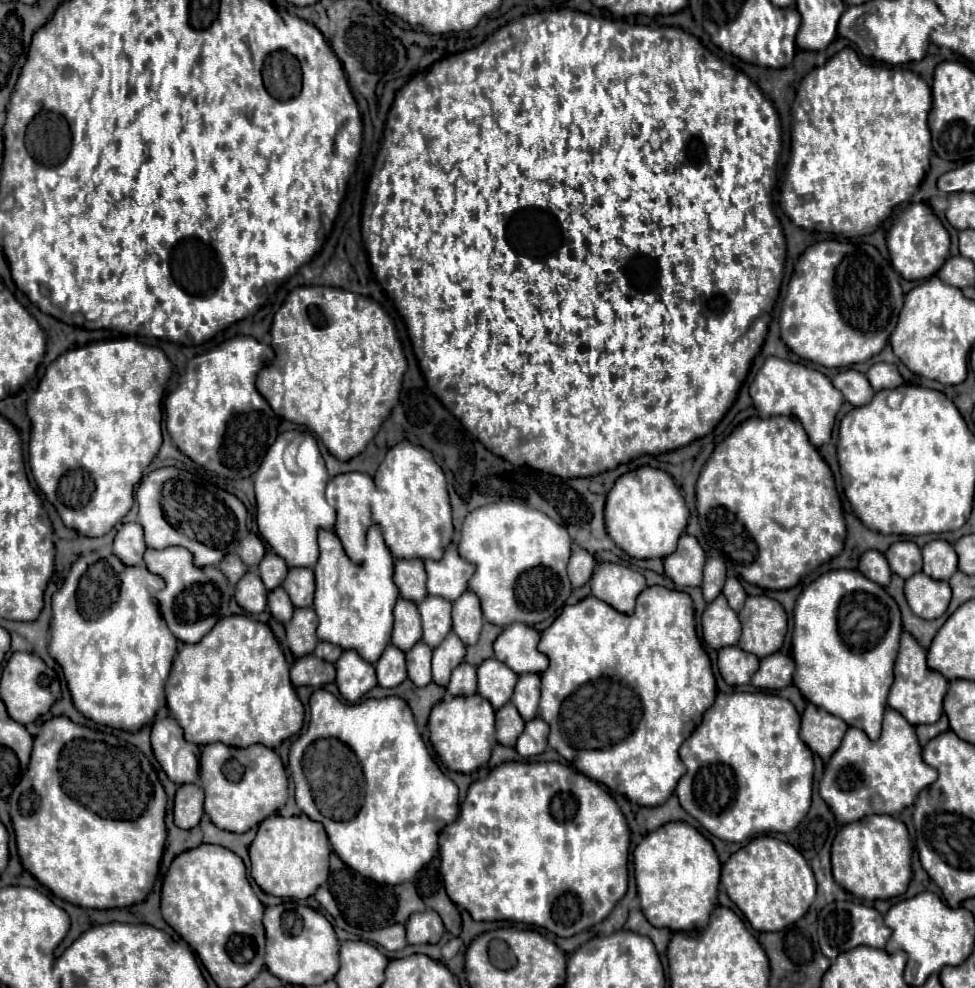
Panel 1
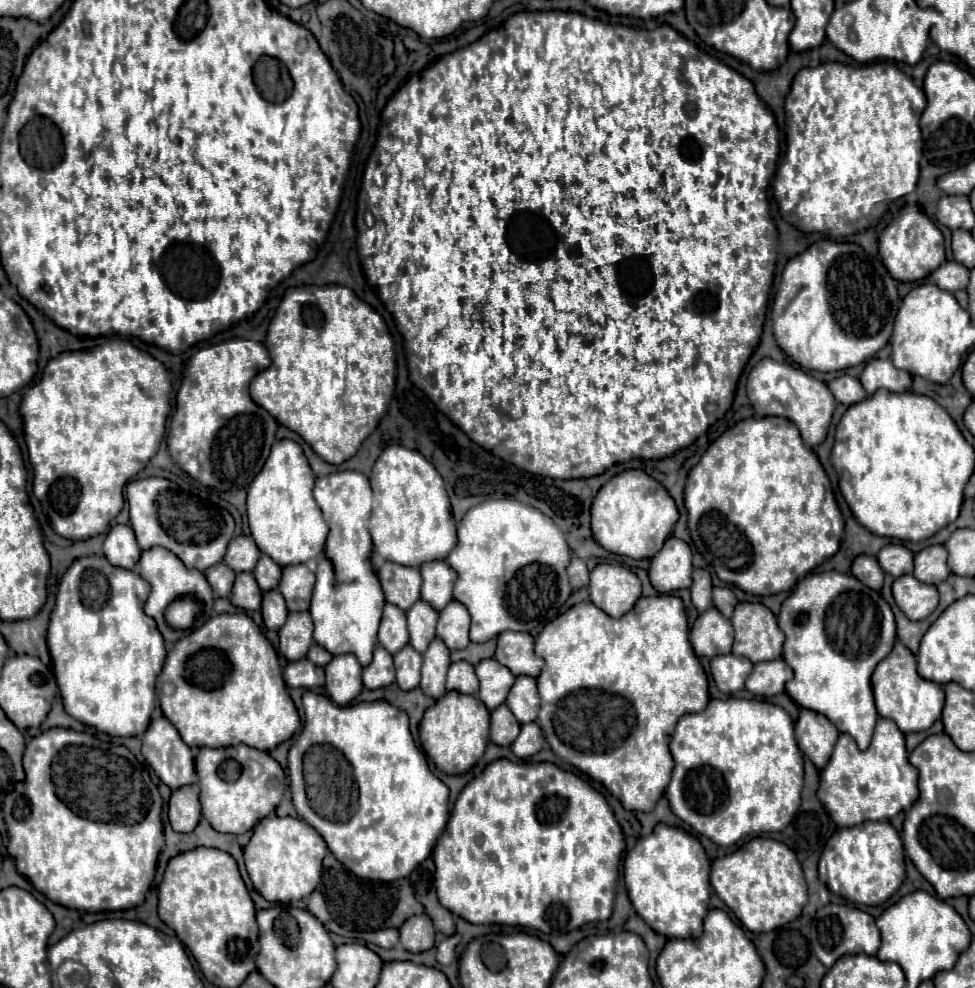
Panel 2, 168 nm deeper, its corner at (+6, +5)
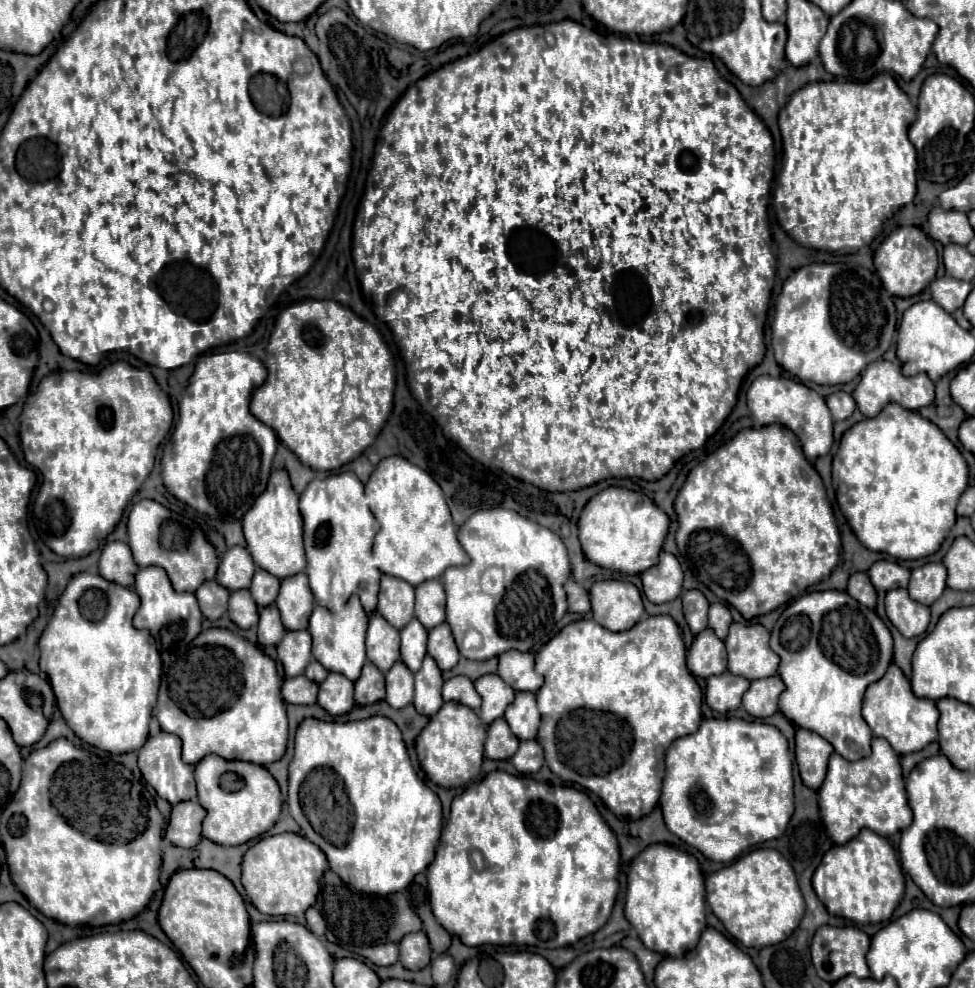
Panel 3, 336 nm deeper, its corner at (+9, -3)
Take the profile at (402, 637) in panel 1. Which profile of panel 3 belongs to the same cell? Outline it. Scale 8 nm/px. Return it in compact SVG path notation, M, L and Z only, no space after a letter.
M378 612L370 616L368 636L366 636L366 654L368 660L378 666L382 672L400 658L400 632L386 622Z

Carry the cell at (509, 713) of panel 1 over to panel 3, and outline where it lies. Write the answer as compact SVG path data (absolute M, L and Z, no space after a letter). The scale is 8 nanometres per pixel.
M504 718L494 720L488 726L488 738L484 744L486 756L492 760L510 760L518 750L518 738L512 734L510 726L506 726Z

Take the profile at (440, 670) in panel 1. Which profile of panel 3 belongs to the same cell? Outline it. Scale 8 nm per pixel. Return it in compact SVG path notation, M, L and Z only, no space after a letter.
M432 656L424 658L422 668L416 672L416 692L414 692L414 706L420 714L432 716L444 704L442 700L442 672Z

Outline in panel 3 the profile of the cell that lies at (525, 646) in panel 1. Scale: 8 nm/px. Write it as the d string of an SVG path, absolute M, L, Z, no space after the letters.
M508 650L498 656L498 676L520 692L536 692L544 682L542 674L534 670L534 654L520 650Z

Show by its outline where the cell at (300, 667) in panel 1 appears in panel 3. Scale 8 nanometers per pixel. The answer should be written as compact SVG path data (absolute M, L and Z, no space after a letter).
M304 674L286 678L282 684L282 698L290 704L314 704L318 696L318 684L308 680Z

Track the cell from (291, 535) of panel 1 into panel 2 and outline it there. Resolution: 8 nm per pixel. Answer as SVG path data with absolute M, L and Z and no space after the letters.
M279 440L247 494L247 518L253 540L263 554L269 554L279 566L303 564L321 556L329 526L321 518L321 510L313 498L313 474L303 450L293 440Z

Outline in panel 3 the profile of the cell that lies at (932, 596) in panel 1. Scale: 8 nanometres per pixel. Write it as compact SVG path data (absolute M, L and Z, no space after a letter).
M894 588L886 594L886 614L906 638L926 632L930 624L930 608L912 600L906 588Z

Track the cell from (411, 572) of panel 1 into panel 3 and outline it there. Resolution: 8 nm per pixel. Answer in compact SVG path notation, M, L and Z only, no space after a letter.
M384 574L380 582L376 612L382 614L398 630L406 626L406 622L410 622L414 616L414 586Z

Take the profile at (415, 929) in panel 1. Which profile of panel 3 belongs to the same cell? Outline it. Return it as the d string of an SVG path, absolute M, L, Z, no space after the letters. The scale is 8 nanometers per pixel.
M422 930L406 934L400 940L398 948L400 948L400 962L404 964L404 968L420 970L420 968L424 968L424 966L430 964L432 950L430 950L428 938L426 938L426 934Z

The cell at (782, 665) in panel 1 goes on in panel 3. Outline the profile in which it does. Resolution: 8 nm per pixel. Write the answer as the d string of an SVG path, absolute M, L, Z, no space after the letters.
M778 674L768 678L758 678L750 682L750 688L746 690L742 698L742 706L750 716L766 718L778 712L778 696L784 690L784 682Z

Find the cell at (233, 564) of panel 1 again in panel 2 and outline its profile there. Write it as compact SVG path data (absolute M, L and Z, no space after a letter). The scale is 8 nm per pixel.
M219 562L211 566L209 570L205 570L205 578L209 586L213 586L213 594L217 598L229 598L231 588L233 588L233 578L235 578L235 572L229 566Z

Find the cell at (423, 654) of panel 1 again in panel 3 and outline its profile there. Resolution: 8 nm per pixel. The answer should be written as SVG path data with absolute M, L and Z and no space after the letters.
M398 660L386 672L386 702L392 708L404 708L414 698L414 674L412 670Z

